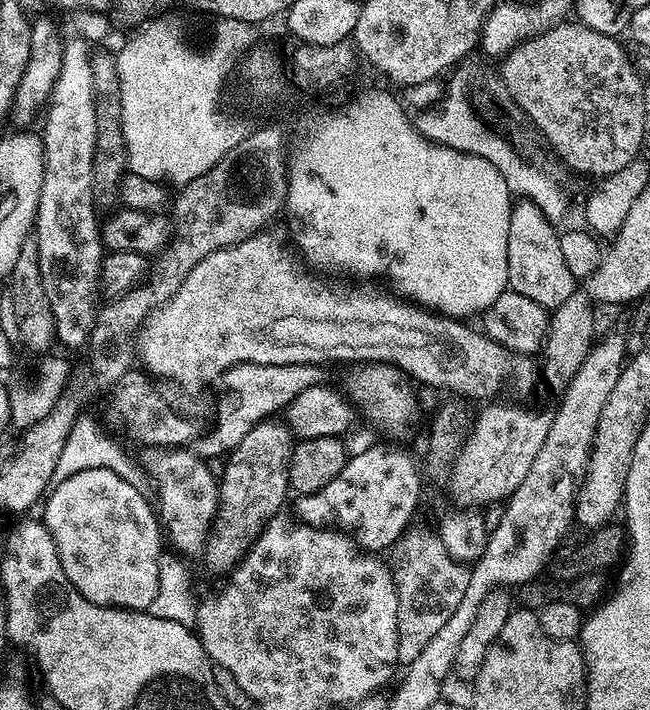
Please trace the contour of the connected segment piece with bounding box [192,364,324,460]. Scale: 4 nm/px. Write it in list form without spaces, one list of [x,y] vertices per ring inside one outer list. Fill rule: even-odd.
[[[238,364],[224,373],[220,379],[222,392],[216,406],[216,428],[212,429],[206,436],[197,437],[193,443],[192,450],[203,460],[210,457],[226,456],[237,448],[238,443],[246,438],[246,434],[253,429],[253,426],[262,420],[276,414],[276,411],[283,411],[298,394],[312,386],[322,385],[324,376],[323,364],[295,364],[294,366],[270,366],[269,364]]]

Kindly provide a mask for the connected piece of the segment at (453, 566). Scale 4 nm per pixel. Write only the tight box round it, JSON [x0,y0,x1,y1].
[390,527,469,666]

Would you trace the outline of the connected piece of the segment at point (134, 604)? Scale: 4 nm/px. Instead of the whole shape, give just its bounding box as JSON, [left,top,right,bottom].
[42,469,162,610]

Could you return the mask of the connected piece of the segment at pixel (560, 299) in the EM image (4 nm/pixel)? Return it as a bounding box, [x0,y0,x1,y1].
[508,203,578,310]

